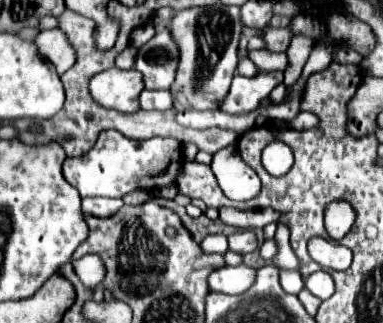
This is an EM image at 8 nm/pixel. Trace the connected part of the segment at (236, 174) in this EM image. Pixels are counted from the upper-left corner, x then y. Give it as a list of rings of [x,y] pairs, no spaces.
[[[228,146],[214,154],[212,172],[230,200],[252,200],[260,192],[258,174],[240,158],[236,146]]]

